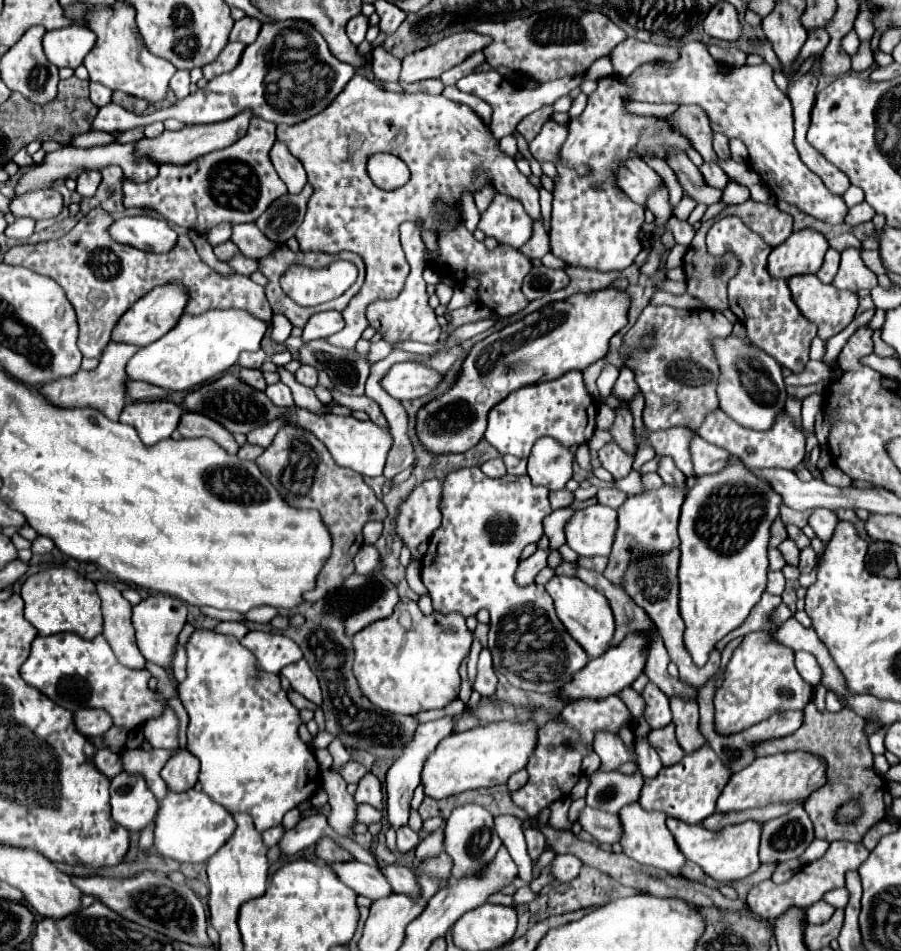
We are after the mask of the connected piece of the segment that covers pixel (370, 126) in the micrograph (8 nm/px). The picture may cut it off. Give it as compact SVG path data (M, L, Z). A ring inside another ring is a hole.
M355 75L343 93L335 97L335 101L323 109L319 115L301 121L297 125L279 125L277 127L277 139L283 141L289 151L303 163L307 171L307 181L313 187L313 195L307 205L307 215L301 227L295 233L295 239L299 241L301 251L325 251L325 253L339 253L339 251L351 251L361 255L361 259L367 265L367 277L361 287L361 291L349 301L349 305L343 309L345 317L345 329L331 335L327 341L341 349L353 349L355 343L361 339L361 333L367 329L367 305L379 299L395 299L405 285L405 279L409 275L409 265L405 261L401 243L399 243L399 225L405 221L421 223L425 229L433 231L435 235L445 233L453 229L459 219L463 217L461 199L465 193L475 195L483 185L493 185L497 193L507 193L523 203L527 213L531 213L533 219L541 219L539 211L539 191L529 183L529 179L517 169L515 159L505 155L499 149L497 139L493 137L489 125L477 117L475 111L471 111L467 105L455 103L451 99L445 99L443 95L427 95L427 93L415 93L415 95L399 95L391 91L379 89L373 81L367 81L361 75ZM373 153L393 153L399 157L411 171L409 183L403 187L397 187L393 191L383 191L375 187L371 177L367 175L367 161Z

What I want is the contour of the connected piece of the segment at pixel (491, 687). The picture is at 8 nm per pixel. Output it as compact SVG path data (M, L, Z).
M483 649L481 655L479 655L477 681L475 681L473 689L477 693L481 693L483 697L489 697L489 695L495 693L495 687L497 687L497 675L495 675L493 665L491 665L491 653L487 649Z

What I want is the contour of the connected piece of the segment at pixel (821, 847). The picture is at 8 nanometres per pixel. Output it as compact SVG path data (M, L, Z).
M815 838L799 858L807 864L820 859L829 847L829 842Z

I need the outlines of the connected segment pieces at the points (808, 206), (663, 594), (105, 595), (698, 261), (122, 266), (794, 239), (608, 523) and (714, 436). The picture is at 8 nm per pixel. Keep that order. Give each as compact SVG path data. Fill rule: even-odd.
M689 41L687 45L679 47L679 59L667 61L667 59L655 59L651 63L641 65L635 69L627 79L627 85L631 87L629 97L633 101L647 101L647 103L677 103L677 105L699 105L711 123L713 131L723 133L727 139L737 137L745 143L749 153L749 165L755 169L763 183L767 181L767 187L777 199L783 199L791 205L797 205L801 211L813 215L815 219L827 221L831 225L843 223L847 217L849 207L845 205L841 195L831 193L823 181L801 161L795 145L793 145L793 117L791 117L791 101L787 95L773 83L773 69L767 63L761 65L743 65L743 67L727 67L717 63L709 53L707 45L701 41Z
M671 551L667 557L651 557L651 561L639 561L639 565L631 565L631 569L627 569L627 589L625 593L639 605L647 611L647 615L651 617L651 621L659 627L659 635L663 637L663 643L669 651L669 657L671 661L679 667L679 675L681 675L681 681L689 687L695 687L695 689L701 689L719 669L719 663L721 663L721 657L719 657L719 651L711 653L707 665L703 669L699 669L693 661L691 661L691 655L685 651L685 645L683 645L683 631L685 631L685 625L683 625L683 619L679 617L679 581L677 581L677 567L679 567L679 551Z
M97 583L101 609L103 609L103 637L111 645L119 663L129 669L145 669L145 659L135 643L135 631L131 625L131 603L107 583Z
M715 219L705 221L701 225L701 229L695 233L695 237L693 237L691 245L689 245L689 251L687 251L685 259L683 259L685 261L683 269L685 269L685 275L687 275L687 293L697 297L697 299L701 299L707 305L707 309L719 311L719 309L727 309L729 307L727 305L727 281L735 275L735 269L739 268L739 261L737 261L735 255L724 255L724 257L715 259L715 257L711 257L707 253L707 249L705 249L705 235L711 229L713 223L715 223ZM717 267L723 269L719 275L715 273Z
M94 208L69 231L65 233L63 237L59 239L53 239L53 241L45 241L45 243L37 243L37 245L17 245L17 247L11 247L7 253L5 253L5 263L9 265L21 265L21 267L27 267L39 275L45 275L45 277L51 277L55 279L69 303L75 307L75 313L77 313L77 323L79 323L79 349L83 353L83 357L101 357L103 349L107 347L107 343L111 341L111 331L115 327L115 323L121 319L121 315L139 299L143 297L145 293L149 293L153 287L157 285L165 285L165 283L183 283L189 293L191 293L191 303L185 307L185 313L193 313L193 315L199 315L207 309L245 309L249 313L253 313L255 317L263 319L263 321L271 321L273 317L273 311L267 303L267 297L265 297L265 289L257 283L253 283L249 277L243 277L243 275L237 275L237 273L231 273L231 275L221 275L217 273L215 269L211 269L207 263L203 263L199 259L199 255L193 245L193 242L188 235L179 235L176 246L174 249L167 253L157 254L148 251L141 251L137 247L131 247L131 245L111 245L111 235L109 235L109 225L114 222L111 215L101 208Z
M813 229L795 231L787 241L783 241L783 245L773 247L769 255L769 273L781 279L817 273L827 249L829 243L823 233Z
M597 503L573 513L565 525L565 541L577 555L609 555L615 529L617 511Z
M715 409L715 411L711 411L705 417L703 425L697 429L697 435L701 439L705 439L707 443L713 443L717 447L723 447L731 455L743 459L743 463L747 467L757 467L757 469L763 469L763 467L793 469L805 457L805 435L797 429L797 425L793 423L793 419L789 417L787 411L781 411L775 417L775 423L773 423L771 429L767 429L767 431L753 431L753 429L747 429L747 427L735 423L721 409Z

